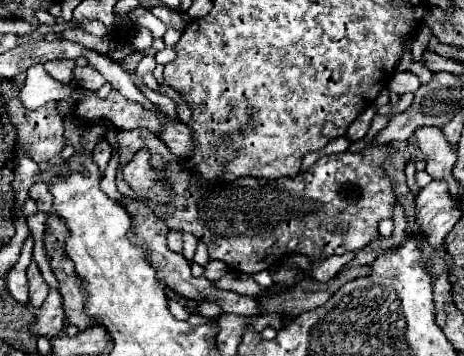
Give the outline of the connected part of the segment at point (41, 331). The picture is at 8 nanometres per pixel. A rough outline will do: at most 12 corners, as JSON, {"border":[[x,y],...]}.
{"border":[[49,290],[31,330],[57,336],[63,328],[63,298]]}

